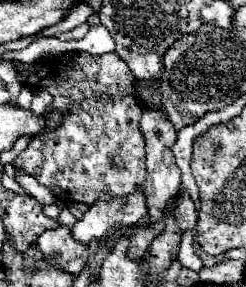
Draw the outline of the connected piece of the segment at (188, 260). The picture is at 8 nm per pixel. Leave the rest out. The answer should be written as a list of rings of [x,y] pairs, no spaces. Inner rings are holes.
[[[186,230],[184,236],[182,236],[182,244],[180,244],[180,254],[178,254],[178,262],[184,266],[184,268],[190,268],[190,270],[200,270],[202,268],[202,260],[194,254],[194,248],[192,248],[192,232]]]

